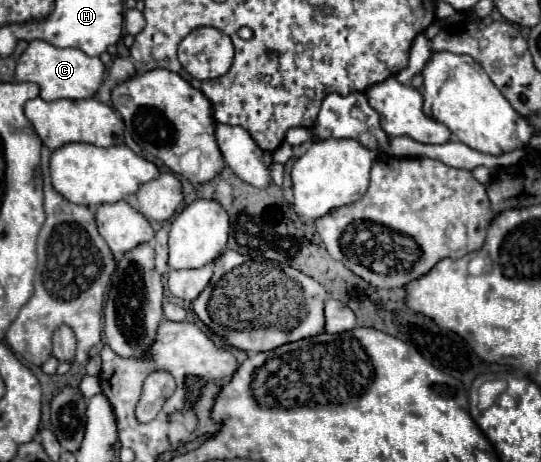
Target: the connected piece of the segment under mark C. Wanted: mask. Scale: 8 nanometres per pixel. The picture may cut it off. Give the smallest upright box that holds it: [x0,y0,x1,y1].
[16,40,106,100]

